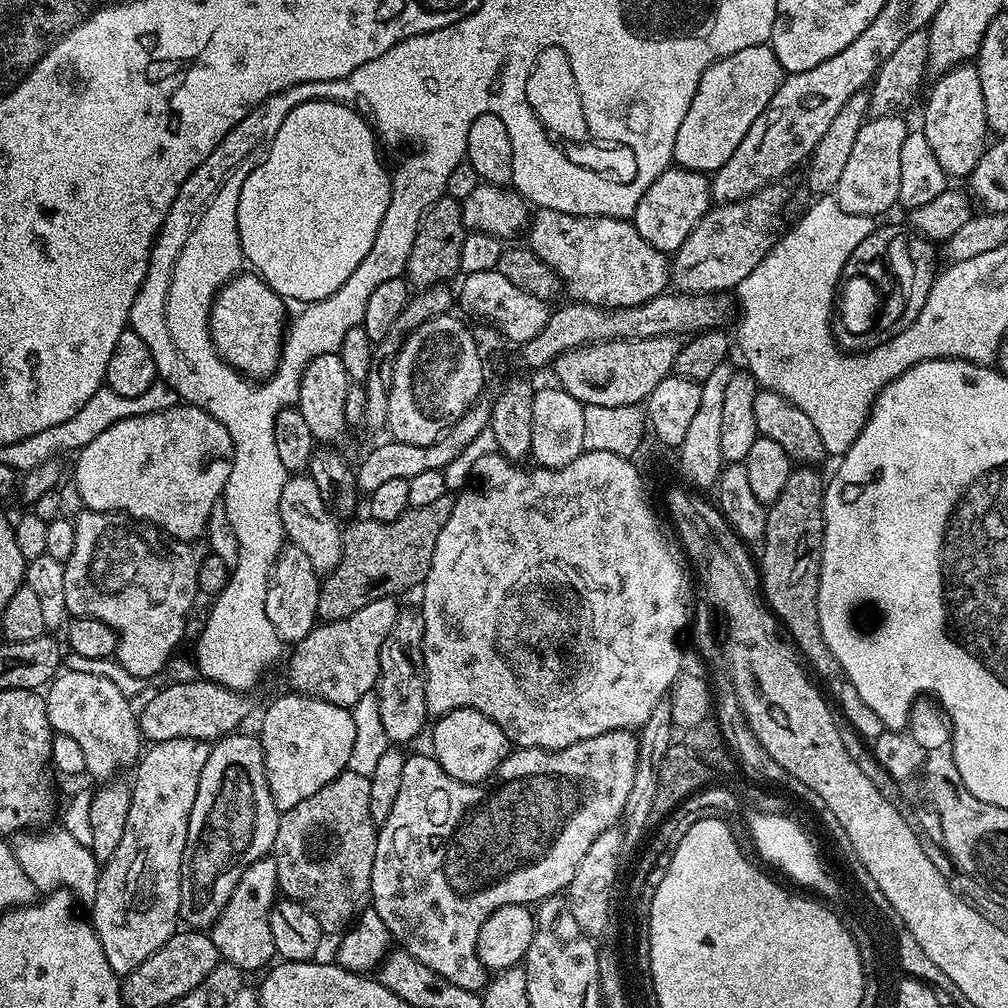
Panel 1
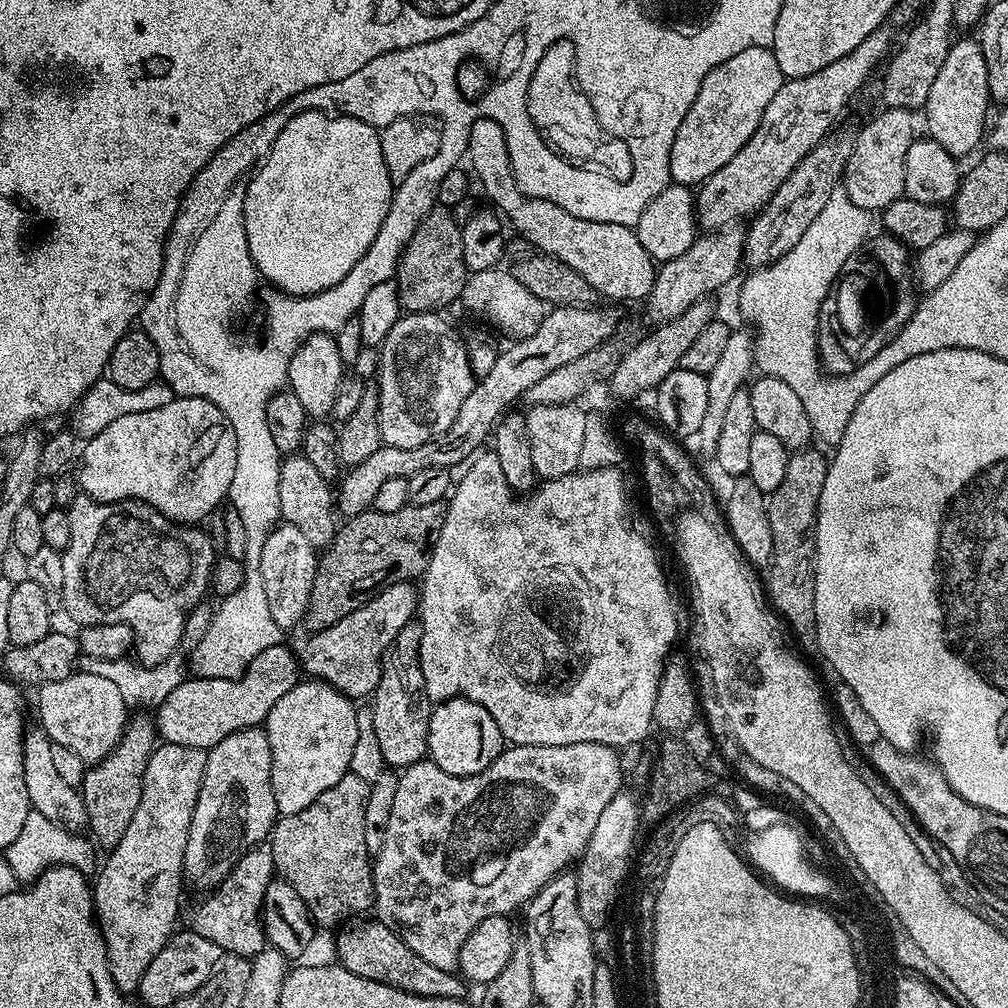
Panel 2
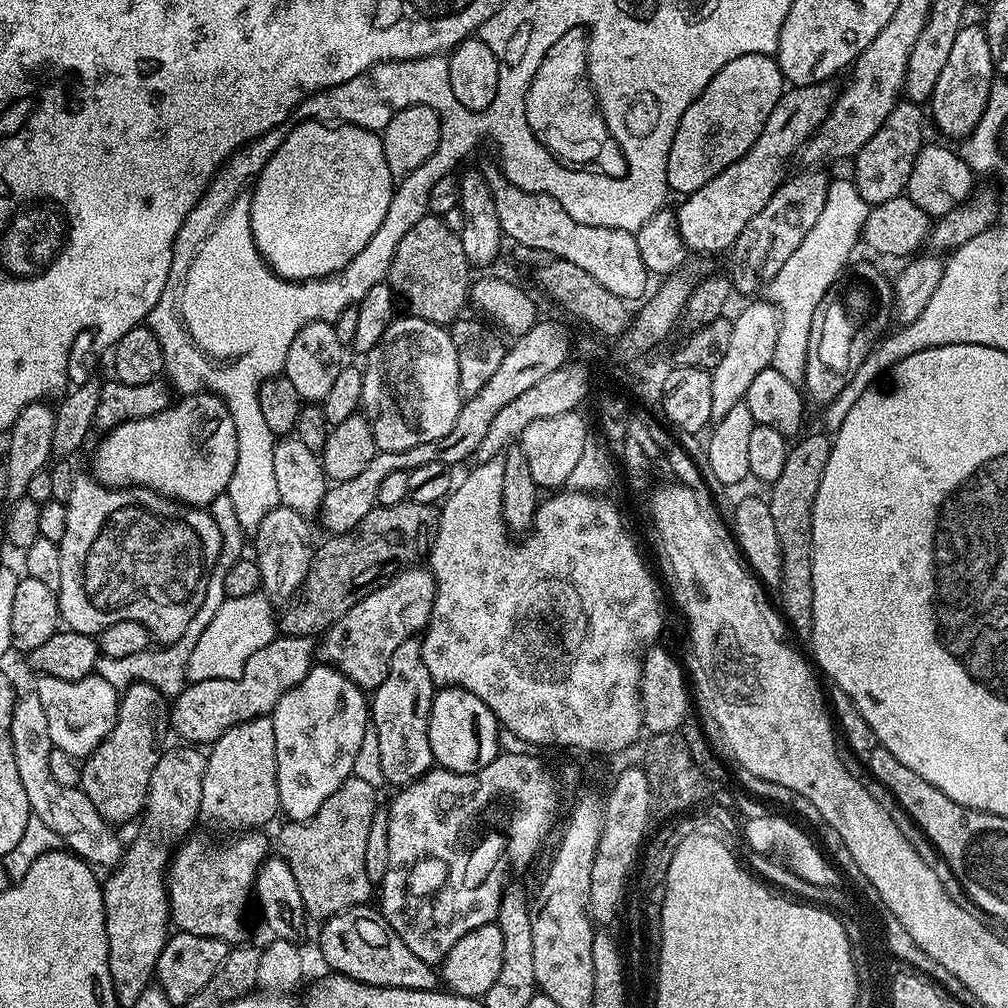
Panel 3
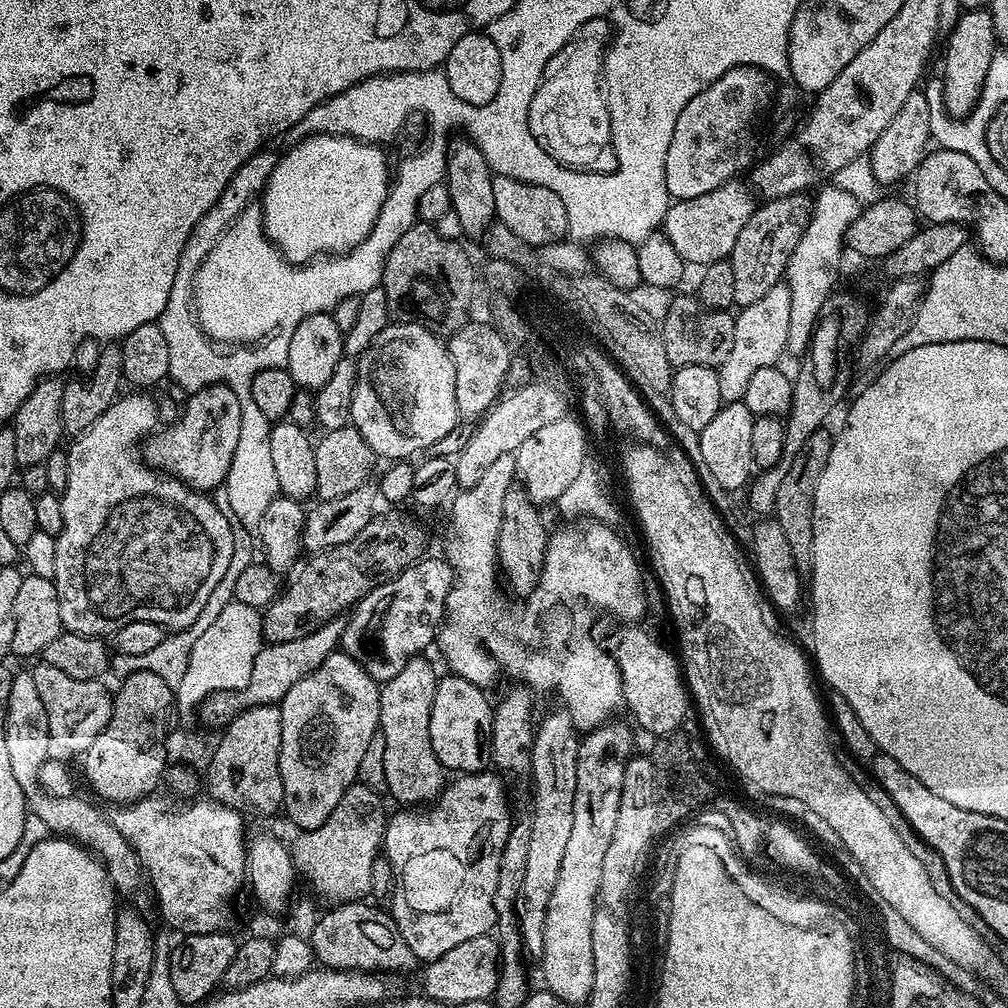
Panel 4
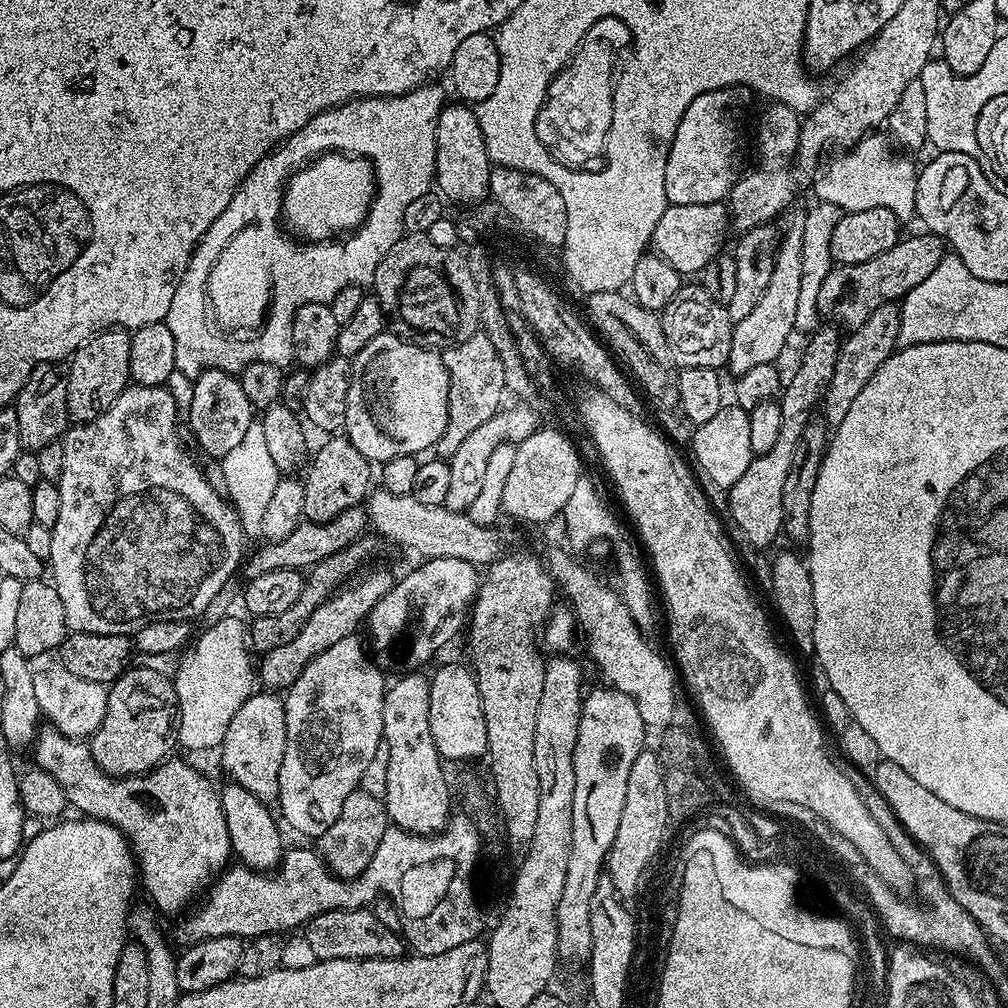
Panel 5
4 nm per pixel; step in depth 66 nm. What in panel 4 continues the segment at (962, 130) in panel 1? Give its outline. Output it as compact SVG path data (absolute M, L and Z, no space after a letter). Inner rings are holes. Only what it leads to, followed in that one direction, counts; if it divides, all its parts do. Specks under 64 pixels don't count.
M961 11L955 24L951 25L948 45L944 48L944 111L950 116L963 118L974 110L980 100L982 86L986 82L986 74L990 70L990 62L998 51L998 41L991 11Z

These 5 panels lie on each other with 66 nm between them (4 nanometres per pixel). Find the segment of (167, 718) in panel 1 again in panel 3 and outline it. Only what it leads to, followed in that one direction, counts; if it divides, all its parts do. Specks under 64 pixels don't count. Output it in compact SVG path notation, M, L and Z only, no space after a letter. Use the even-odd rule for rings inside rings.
M277 635L275 640L262 646L262 650L250 654L250 658L246 662L246 670L238 679L197 680L184 687L180 696L173 699L170 704L171 731L176 731L184 739L181 741L187 742L189 745L211 746L216 743L218 738L222 738L222 734L226 734L226 730L230 730L242 722L250 722L259 716L269 715L282 698L282 694L286 694L294 686L298 686L298 682L302 682L302 678L306 678L313 663L314 644L309 637Z

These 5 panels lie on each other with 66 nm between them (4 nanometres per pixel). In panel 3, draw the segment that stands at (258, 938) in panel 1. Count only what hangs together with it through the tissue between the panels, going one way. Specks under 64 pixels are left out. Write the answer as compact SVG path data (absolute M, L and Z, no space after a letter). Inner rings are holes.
M248 830L221 848L208 848L206 841L188 838L175 849L167 881L168 911L171 923L179 931L218 938L229 946L245 943L244 911L248 900L250 904L253 899L258 870L270 855L264 834Z

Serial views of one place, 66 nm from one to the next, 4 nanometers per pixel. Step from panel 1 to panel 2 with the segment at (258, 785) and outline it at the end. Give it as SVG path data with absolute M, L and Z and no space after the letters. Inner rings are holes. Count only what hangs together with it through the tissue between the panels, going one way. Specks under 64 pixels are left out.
M263 727L247 728L222 738L218 746L207 749L208 765L198 790L198 802L194 806L194 818L190 818L190 834L184 851L184 871L187 879L192 880L204 890L215 890L220 887L235 864L247 852L265 843L271 837L272 827L276 825L278 813L272 789L272 755L268 733Z

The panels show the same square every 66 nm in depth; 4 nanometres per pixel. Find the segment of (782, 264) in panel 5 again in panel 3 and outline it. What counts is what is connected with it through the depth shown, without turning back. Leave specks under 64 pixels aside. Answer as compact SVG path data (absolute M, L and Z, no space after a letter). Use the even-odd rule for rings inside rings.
M760 298L757 304L748 304L732 320L730 330L730 346L718 362L710 371L710 395L714 401L714 406L710 406L710 414L713 421L726 418L730 410L736 404L741 403L750 390L750 382L754 382L757 374L762 374L762 370L770 367L774 356L774 346L778 342L778 330L780 329L780 315L776 307L767 299Z

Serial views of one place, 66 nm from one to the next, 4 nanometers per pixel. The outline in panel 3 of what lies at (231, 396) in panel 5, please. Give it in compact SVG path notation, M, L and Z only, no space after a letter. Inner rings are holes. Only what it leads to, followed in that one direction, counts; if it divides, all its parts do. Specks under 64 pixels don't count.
M197 392L195 394L185 395L183 398L177 399L166 410L162 410L153 416L143 416L137 420L122 420L115 428L109 429L103 433L104 441L96 448L96 453L92 456L91 475L100 484L105 484L108 488L148 488L152 492L158 493L159 496L168 496L172 500L178 501L180 504L189 506L208 506L214 502L223 492L228 491L230 486L230 478L234 474L234 466L238 462L238 438L234 430L234 418L230 414L228 404L221 396L215 396L212 392Z

